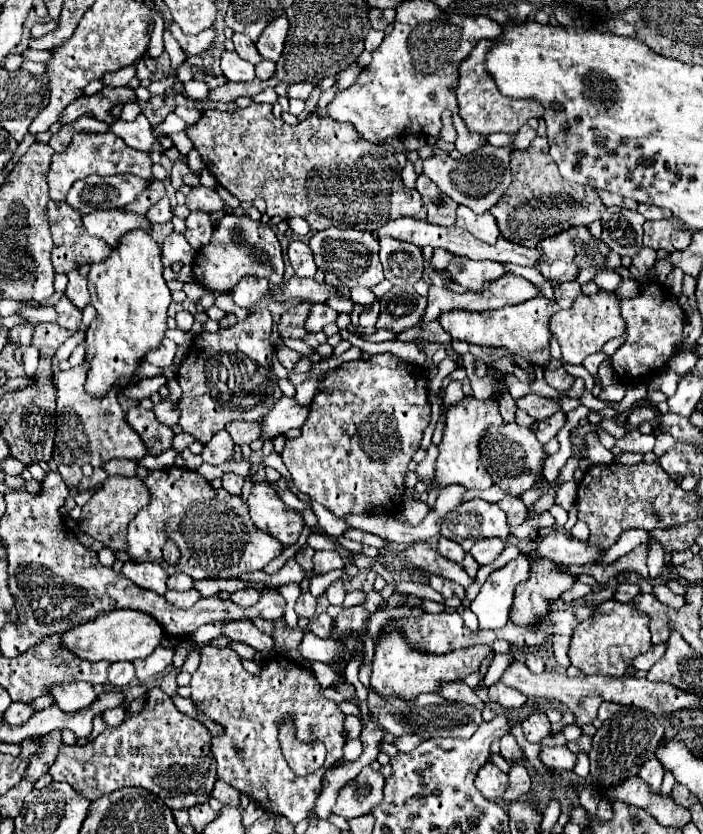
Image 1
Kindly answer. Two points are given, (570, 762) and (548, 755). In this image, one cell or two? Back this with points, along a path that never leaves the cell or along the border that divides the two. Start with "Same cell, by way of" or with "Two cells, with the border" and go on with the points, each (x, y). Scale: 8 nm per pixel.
Same cell, by way of (550, 753)

